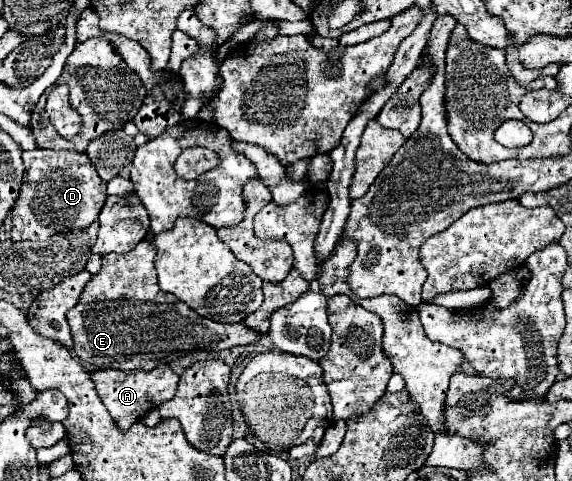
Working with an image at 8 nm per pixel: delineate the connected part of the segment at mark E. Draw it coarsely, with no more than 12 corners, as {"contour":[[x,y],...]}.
{"contour":[[155,247],[103,255],[67,311],[73,353],[151,371],[255,343],[163,293]]}

